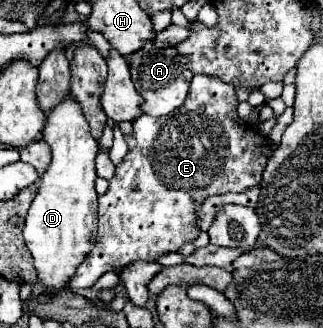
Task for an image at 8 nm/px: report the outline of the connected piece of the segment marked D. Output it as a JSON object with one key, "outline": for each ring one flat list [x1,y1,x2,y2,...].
{"outline":[[71,95,49,113,43,129,43,139,51,147,53,159,45,175,39,179,41,189,27,213,23,237,27,249,33,255,35,271,39,271,37,283,43,285,49,295,55,295,75,275,75,269,79,267,79,263,83,263,83,259,91,251,91,245,95,243,97,141,91,137,83,111]]}

